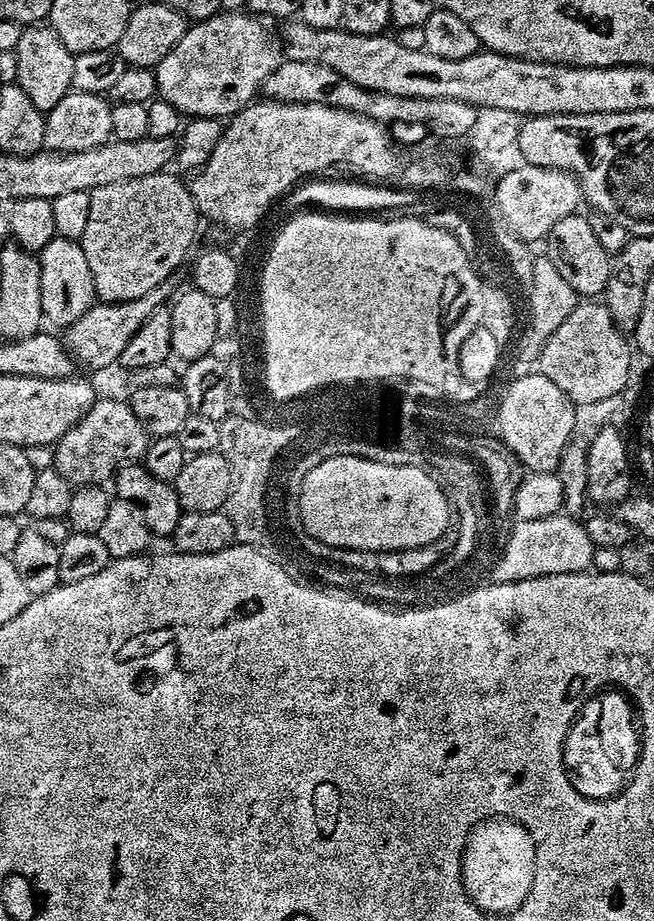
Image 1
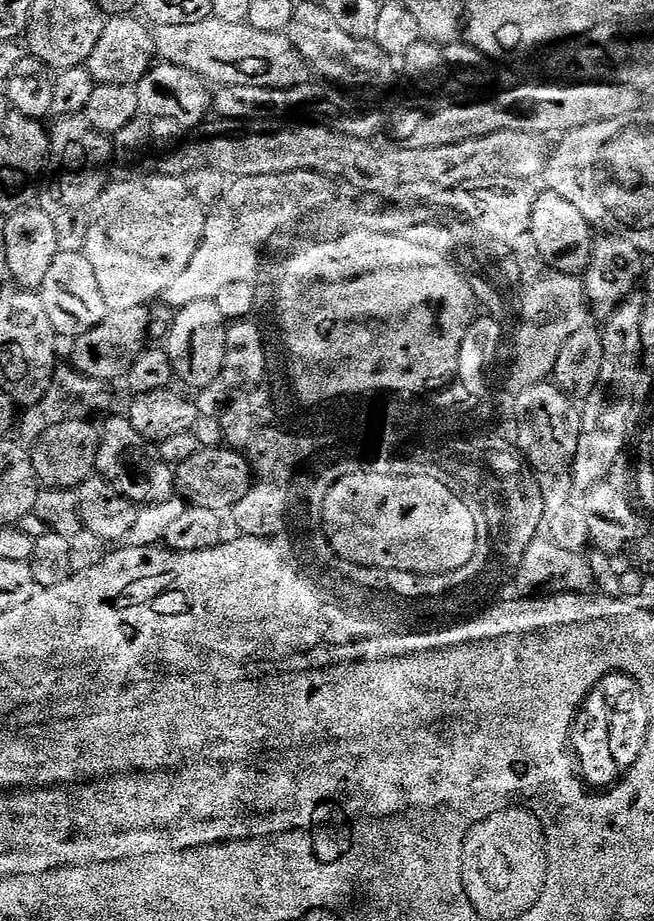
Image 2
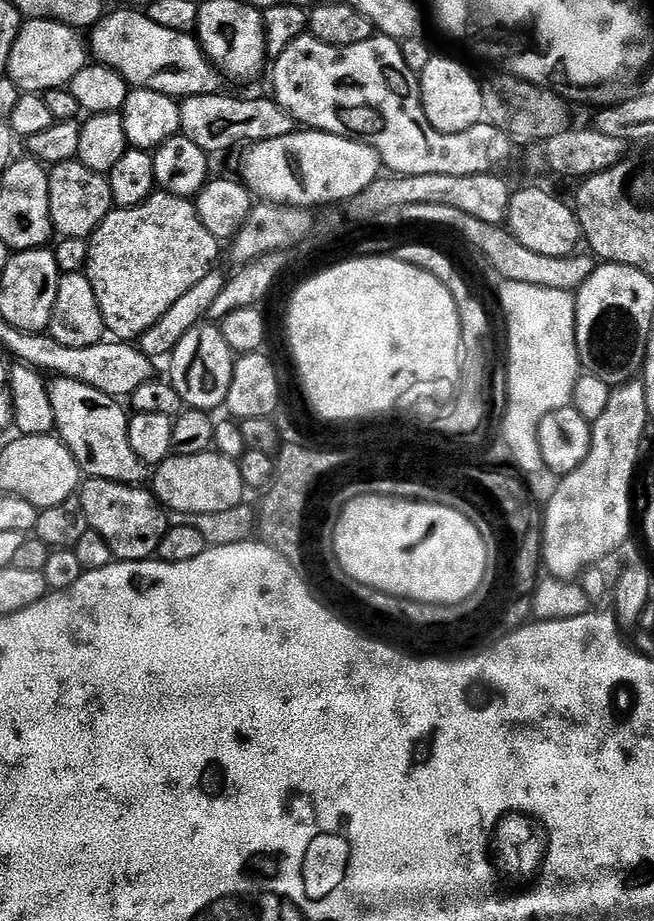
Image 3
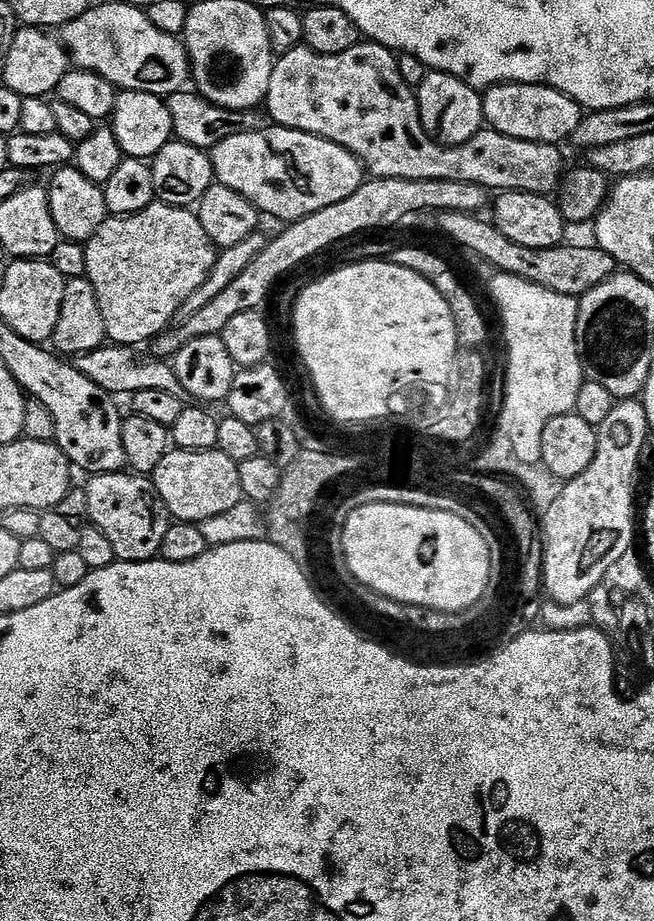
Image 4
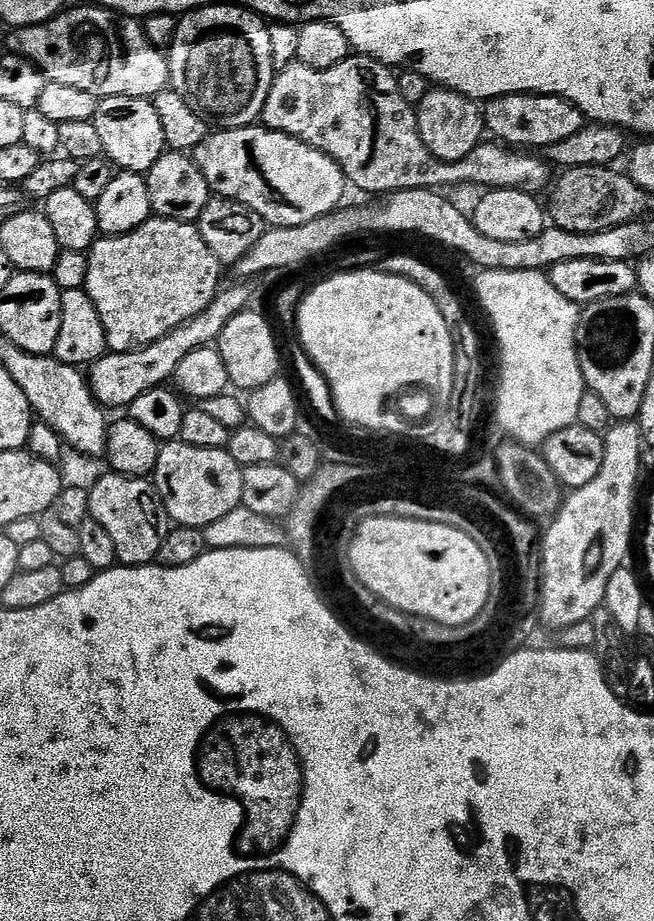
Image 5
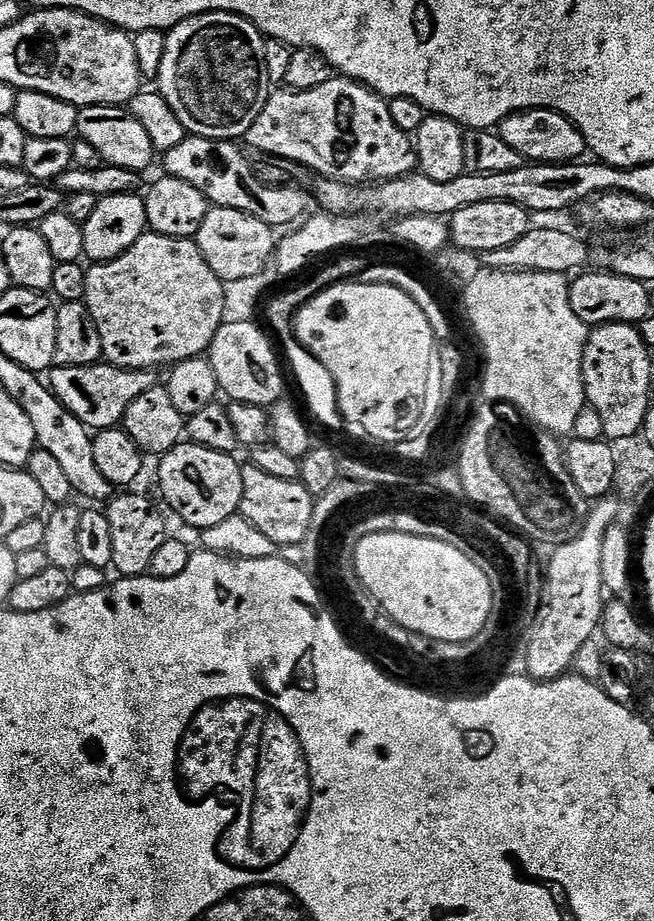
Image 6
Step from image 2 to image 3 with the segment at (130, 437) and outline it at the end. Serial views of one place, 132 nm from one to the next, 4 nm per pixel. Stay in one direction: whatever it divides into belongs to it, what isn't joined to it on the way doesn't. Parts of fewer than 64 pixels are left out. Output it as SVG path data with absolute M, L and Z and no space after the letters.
M60 376L51 381L51 401L54 402L54 418L60 438L76 455L85 473L103 480L116 480L120 484L137 486L149 479L150 468L133 450L128 433L129 413L117 397L74 378Z

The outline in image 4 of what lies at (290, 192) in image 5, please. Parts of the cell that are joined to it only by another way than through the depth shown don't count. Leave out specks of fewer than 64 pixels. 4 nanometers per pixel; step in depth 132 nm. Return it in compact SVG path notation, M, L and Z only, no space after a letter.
M265 126L260 132L234 134L218 142L218 146L211 149L210 155L215 183L242 194L242 198L246 198L265 217L277 216L283 222L303 220L326 206L334 206L350 198L366 180L364 165L354 154L320 136L311 136L293 128Z

